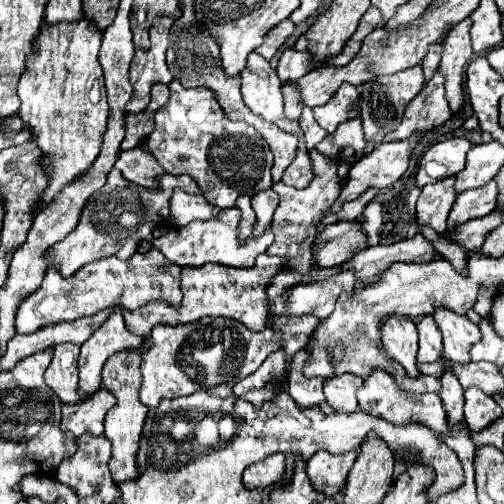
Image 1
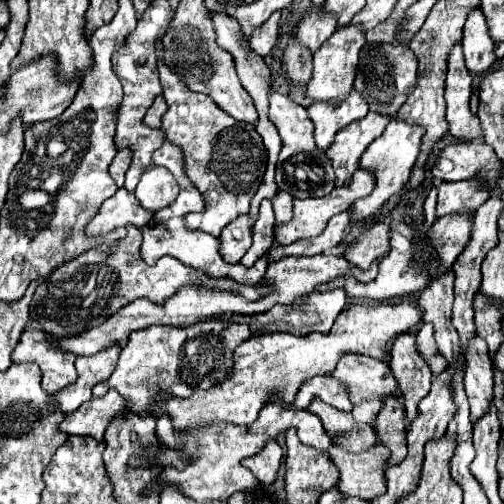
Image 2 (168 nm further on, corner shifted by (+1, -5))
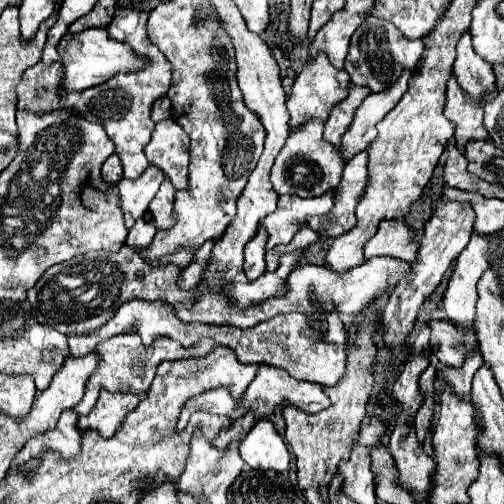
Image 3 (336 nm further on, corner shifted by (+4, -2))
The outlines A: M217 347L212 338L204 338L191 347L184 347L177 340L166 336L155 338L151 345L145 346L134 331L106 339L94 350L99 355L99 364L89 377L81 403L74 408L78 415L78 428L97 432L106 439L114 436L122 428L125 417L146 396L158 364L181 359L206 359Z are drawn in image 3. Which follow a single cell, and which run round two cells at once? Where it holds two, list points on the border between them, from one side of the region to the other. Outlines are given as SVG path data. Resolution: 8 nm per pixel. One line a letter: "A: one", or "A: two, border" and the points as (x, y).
A: two, border (145, 394), (112, 392), (103, 388), (99, 392), (92, 408), (78, 415)

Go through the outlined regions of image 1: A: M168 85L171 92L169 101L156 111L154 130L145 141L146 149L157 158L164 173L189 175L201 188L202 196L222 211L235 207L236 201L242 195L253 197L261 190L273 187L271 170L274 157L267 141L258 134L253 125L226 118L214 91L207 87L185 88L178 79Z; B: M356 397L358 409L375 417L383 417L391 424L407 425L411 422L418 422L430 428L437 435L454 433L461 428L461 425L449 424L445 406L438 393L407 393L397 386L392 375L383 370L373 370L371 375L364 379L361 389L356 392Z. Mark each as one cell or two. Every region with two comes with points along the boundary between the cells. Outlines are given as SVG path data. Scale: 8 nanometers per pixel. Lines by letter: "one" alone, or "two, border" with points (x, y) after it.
A: one
B: one

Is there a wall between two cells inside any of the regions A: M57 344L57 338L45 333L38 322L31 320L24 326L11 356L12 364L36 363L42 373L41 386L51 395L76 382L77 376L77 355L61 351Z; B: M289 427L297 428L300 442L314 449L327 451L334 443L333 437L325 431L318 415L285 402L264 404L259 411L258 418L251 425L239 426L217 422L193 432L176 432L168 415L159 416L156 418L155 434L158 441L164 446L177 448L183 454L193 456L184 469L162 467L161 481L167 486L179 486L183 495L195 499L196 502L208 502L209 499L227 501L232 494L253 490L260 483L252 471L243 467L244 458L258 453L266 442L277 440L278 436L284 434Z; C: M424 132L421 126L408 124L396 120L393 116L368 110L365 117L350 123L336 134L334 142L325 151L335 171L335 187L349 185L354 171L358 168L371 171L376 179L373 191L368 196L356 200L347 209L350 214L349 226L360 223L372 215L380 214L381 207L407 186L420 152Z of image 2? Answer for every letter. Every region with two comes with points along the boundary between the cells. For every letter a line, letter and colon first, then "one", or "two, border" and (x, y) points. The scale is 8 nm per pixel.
A: one
B: one
C: two, border (393, 117), (384, 130), (359, 156), (358, 167)

